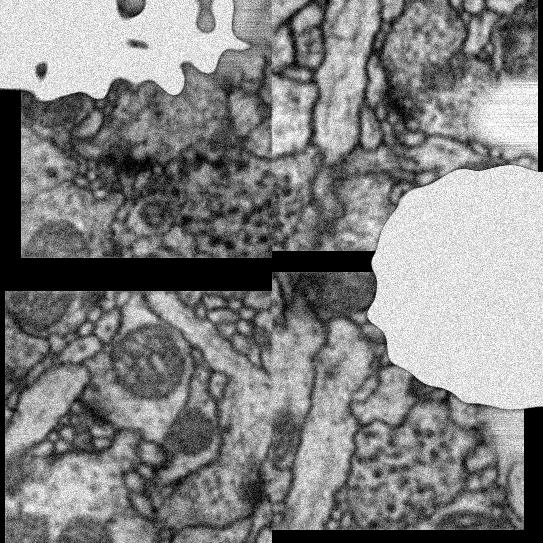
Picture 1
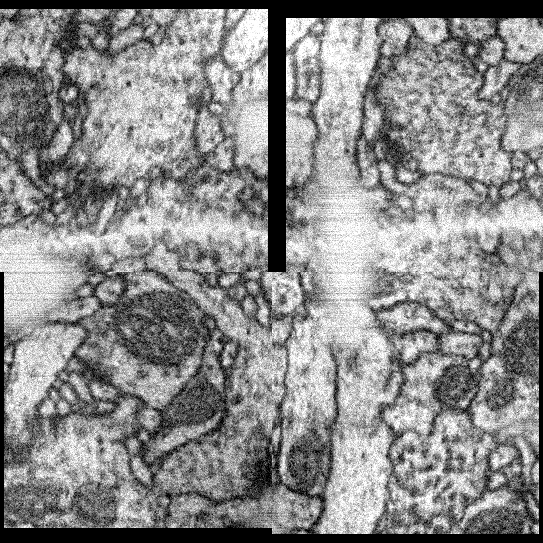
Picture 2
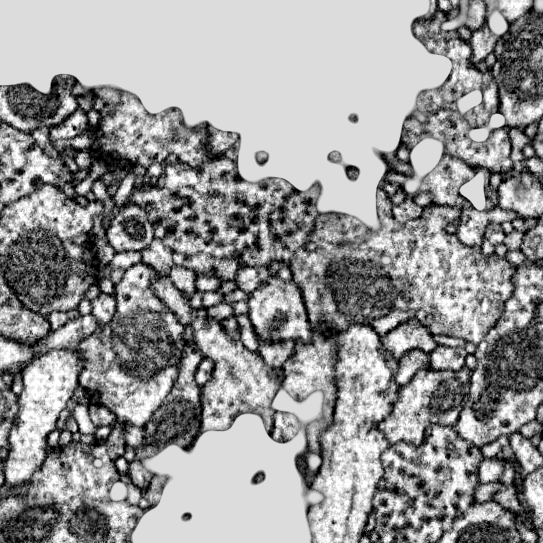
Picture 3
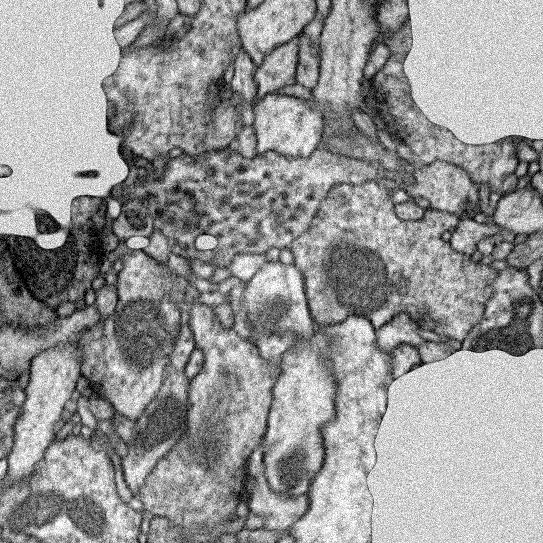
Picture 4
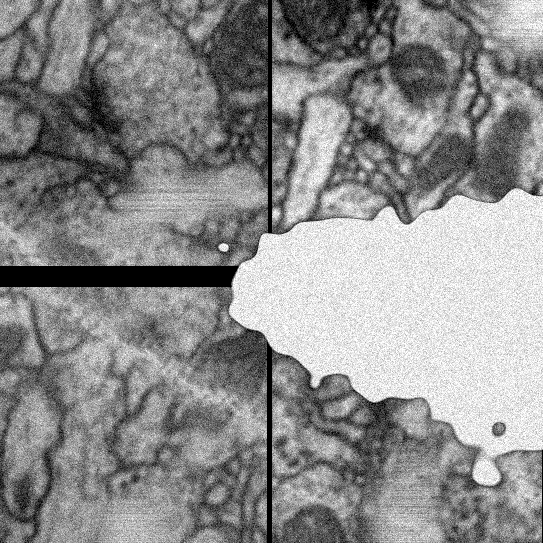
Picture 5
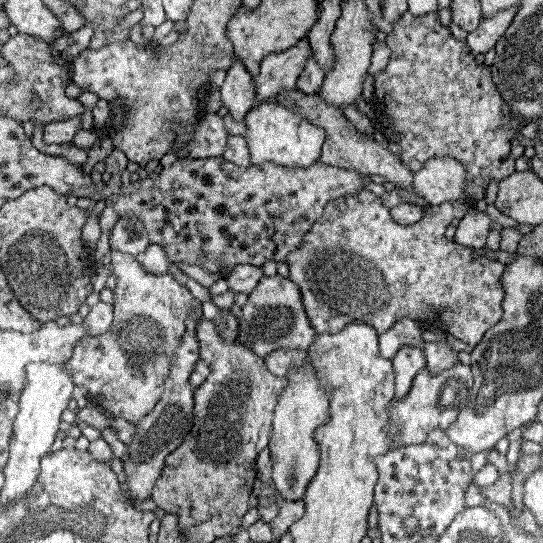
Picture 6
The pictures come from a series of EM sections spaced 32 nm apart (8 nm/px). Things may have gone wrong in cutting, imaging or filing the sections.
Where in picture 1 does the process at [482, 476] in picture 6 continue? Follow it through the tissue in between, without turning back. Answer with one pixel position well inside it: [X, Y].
[487, 456]

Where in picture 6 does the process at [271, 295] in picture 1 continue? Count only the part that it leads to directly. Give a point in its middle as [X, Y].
[244, 279]

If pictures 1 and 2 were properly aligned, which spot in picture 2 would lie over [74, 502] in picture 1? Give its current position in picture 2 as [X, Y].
[83, 469]

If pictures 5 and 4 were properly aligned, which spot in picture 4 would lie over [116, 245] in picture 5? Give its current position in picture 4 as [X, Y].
[397, 251]

